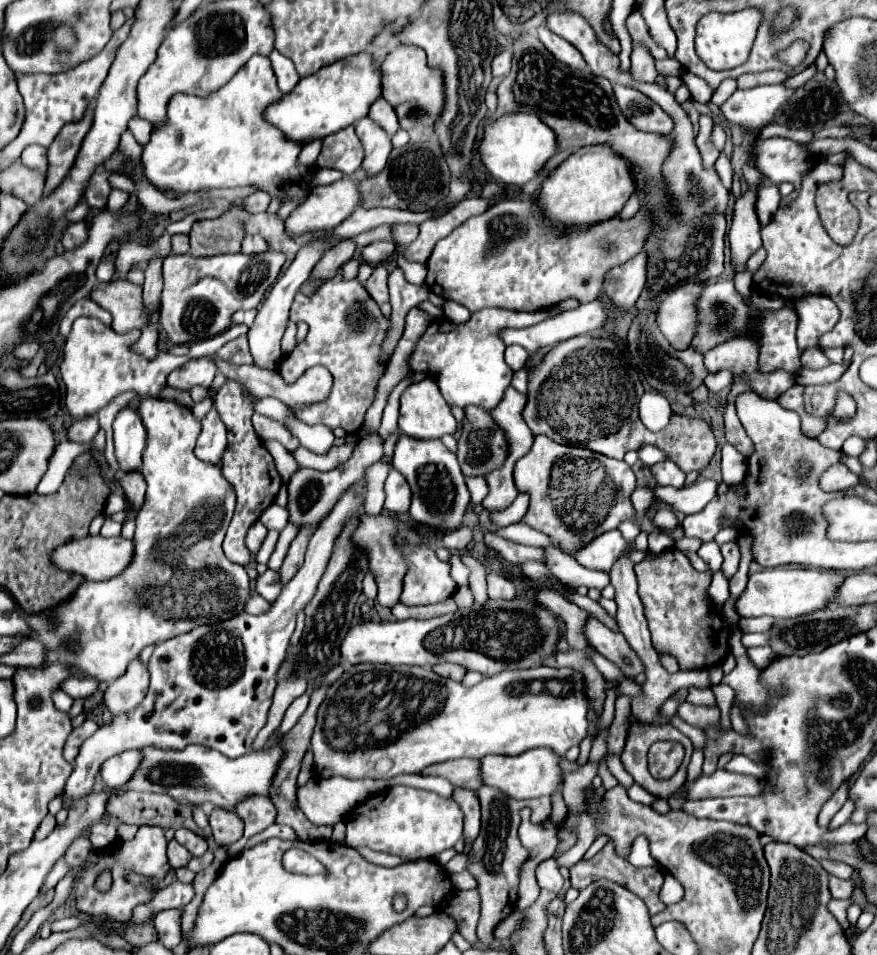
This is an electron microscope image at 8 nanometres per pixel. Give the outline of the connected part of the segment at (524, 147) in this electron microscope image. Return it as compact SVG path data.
M508 112L498 120L484 122L484 138L478 146L482 166L500 182L508 186L522 186L532 180L538 170L548 162L548 158L556 152L556 136L554 132L534 114L524 112Z

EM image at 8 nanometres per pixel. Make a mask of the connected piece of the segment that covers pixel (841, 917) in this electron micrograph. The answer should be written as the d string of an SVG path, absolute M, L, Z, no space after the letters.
M830 900L830 904L828 904L830 914L838 920L838 924L840 924L844 930L848 930L848 928L850 928L848 918L846 918L846 908L848 908L850 904L852 904L850 900Z

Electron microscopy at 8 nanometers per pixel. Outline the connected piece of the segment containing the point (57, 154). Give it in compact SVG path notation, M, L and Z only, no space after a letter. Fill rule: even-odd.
M88 108L82 120L70 122L54 138L54 144L48 148L48 178L44 186L44 196L54 192L54 188L68 176L76 154L80 152L80 144L92 126L92 116L92 108Z

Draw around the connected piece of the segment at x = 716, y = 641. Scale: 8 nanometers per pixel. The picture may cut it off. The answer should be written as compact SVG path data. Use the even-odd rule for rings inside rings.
M676 548L660 554L650 552L640 564L634 566L634 572L654 648L660 654L674 656L682 670L718 664L728 652L728 626L706 600L710 576L696 572L690 560Z

